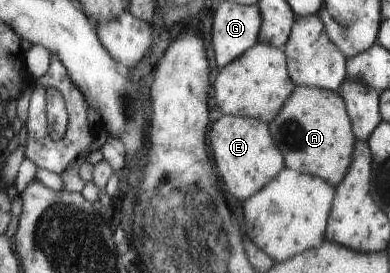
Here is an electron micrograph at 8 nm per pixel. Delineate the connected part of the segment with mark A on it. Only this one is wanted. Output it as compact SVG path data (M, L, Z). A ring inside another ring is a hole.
M302 85L293 88L283 104L283 115L269 123L274 141L285 156L286 168L321 177L336 186L343 181L357 141L346 107L347 101L331 90Z

